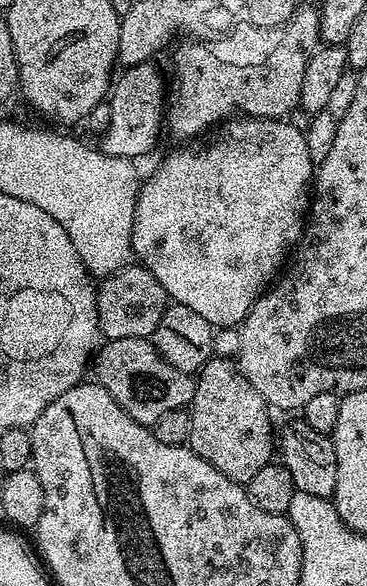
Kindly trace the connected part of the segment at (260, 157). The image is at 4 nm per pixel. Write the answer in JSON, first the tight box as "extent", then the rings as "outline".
{"extent":[130,116,316,328],"outline":[[[245,116],[227,120],[221,123],[209,137],[202,140],[207,140],[207,142],[199,141],[197,144],[179,145],[182,147],[172,151],[155,168],[154,175],[147,182],[145,179],[141,183],[138,191],[138,199],[134,205],[132,236],[130,237],[133,257],[145,266],[148,272],[152,272],[152,276],[156,276],[156,280],[160,280],[167,299],[171,303],[184,308],[192,308],[192,312],[204,316],[204,320],[208,320],[210,325],[215,328],[221,328],[221,326],[226,326],[225,328],[241,327],[254,301],[275,281],[276,275],[287,265],[292,251],[299,245],[304,229],[304,215],[308,210],[308,187],[316,173],[316,163],[308,156],[305,133],[299,127],[297,130],[296,127],[289,126],[288,123],[289,121],[277,118],[248,118]]]}

